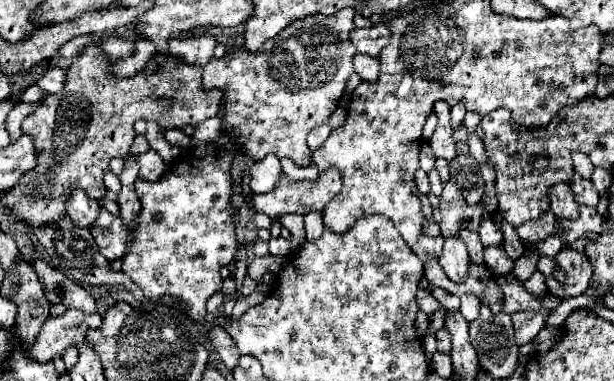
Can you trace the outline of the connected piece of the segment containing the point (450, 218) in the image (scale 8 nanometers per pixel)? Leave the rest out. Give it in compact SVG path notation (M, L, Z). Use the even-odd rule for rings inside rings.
M445 184L439 196L439 212L441 212L439 226L443 236L455 236L459 234L461 228L479 230L479 224L485 218L485 206L483 204L469 206L455 184Z

